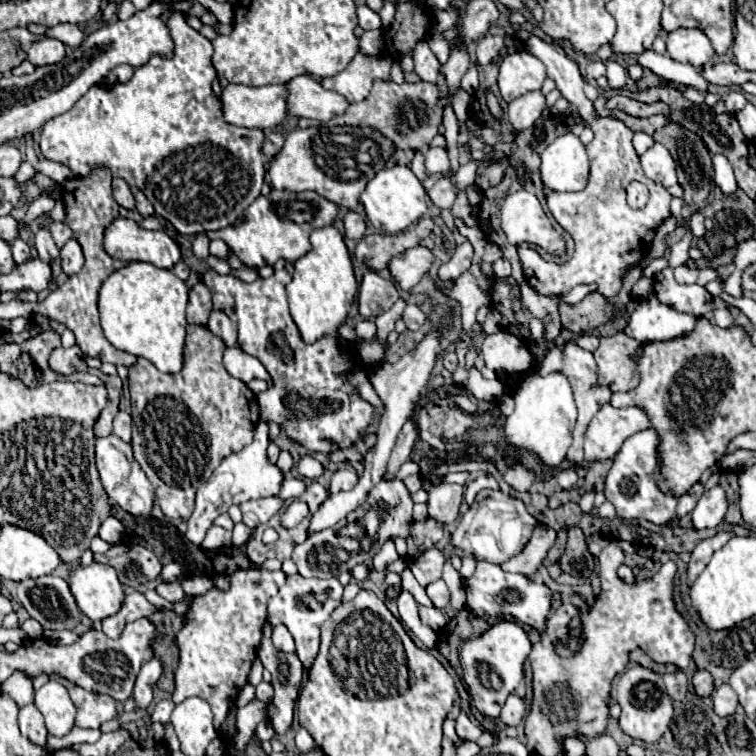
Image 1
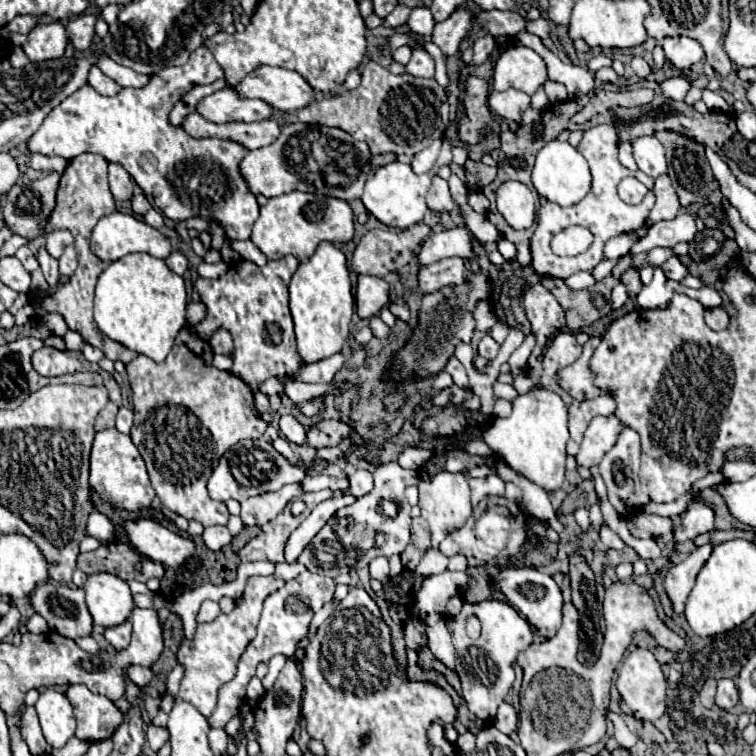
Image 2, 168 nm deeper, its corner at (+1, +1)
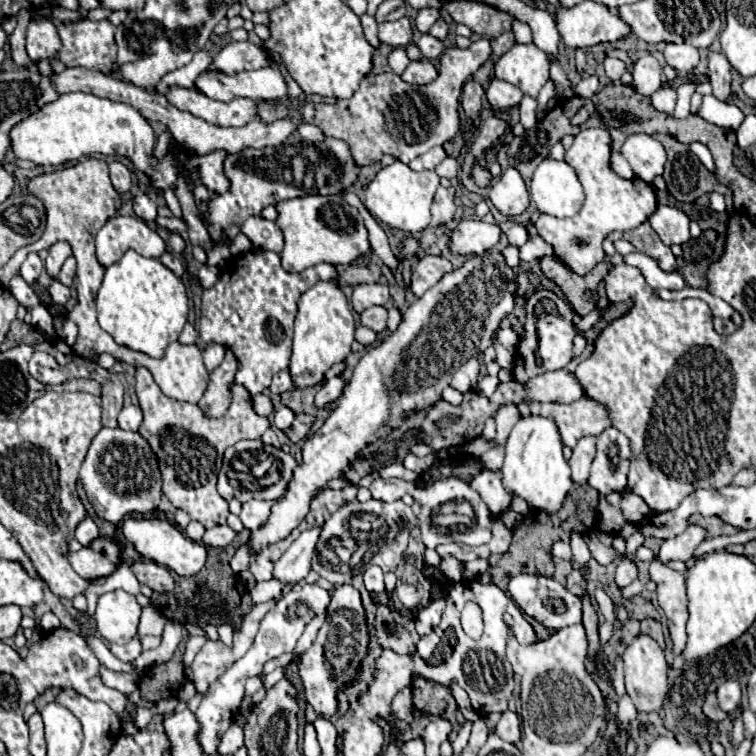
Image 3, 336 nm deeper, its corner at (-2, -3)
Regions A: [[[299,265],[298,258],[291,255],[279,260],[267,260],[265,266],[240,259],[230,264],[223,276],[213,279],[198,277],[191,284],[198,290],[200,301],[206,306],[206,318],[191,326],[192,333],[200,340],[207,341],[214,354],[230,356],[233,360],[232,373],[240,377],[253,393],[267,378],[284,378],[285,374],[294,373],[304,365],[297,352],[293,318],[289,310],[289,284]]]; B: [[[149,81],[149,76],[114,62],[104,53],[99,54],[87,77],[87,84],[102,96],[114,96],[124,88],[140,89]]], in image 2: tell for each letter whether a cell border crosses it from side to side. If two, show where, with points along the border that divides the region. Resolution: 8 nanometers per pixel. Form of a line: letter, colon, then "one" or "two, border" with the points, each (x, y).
A: two, border (208, 342), (219, 329), (223, 328), (232, 339), (231, 357)
B: two, border (95, 65), (109, 76), (122, 88)

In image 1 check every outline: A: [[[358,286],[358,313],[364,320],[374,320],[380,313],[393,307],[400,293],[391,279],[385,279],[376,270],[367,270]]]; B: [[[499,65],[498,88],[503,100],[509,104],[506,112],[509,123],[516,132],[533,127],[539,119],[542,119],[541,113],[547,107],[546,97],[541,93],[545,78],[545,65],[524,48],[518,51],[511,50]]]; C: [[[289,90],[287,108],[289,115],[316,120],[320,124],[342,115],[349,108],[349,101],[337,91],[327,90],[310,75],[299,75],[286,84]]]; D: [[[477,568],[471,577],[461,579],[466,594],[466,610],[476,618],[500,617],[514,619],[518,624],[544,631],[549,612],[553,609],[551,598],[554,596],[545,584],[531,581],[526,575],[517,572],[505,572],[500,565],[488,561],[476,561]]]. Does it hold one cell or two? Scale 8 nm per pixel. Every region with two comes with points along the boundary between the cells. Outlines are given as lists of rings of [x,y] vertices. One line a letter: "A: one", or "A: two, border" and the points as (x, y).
A: one
B: two, border (540, 90), (537, 89), (521, 94), (508, 103)
C: one
D: one

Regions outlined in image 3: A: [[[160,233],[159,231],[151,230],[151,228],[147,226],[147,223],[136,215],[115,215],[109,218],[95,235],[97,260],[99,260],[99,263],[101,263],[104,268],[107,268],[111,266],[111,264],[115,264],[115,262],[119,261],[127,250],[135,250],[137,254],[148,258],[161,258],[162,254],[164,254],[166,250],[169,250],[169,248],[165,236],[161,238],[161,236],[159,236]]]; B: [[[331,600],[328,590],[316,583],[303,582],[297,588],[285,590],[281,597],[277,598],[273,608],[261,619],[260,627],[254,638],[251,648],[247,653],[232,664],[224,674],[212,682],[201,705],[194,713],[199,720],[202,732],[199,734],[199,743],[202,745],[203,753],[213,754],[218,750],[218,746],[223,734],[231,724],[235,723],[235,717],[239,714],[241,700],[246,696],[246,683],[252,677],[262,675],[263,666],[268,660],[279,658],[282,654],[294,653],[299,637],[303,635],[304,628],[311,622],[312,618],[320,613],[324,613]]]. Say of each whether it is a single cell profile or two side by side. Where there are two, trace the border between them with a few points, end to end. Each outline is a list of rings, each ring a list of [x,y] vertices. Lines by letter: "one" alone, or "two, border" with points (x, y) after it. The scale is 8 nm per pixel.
A: one
B: one

